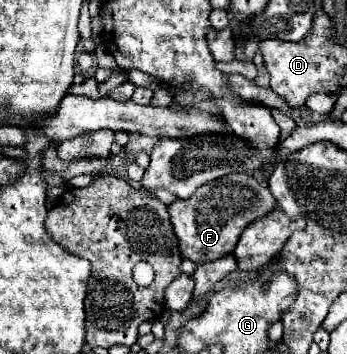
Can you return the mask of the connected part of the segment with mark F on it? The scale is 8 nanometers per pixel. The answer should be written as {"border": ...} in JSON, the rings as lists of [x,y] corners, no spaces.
{"border":[[[230,174],[224,176],[224,180],[202,184],[188,200],[174,200],[168,206],[168,212],[174,232],[180,240],[182,258],[190,258],[192,262],[198,264],[198,262],[218,260],[230,254],[240,238],[240,232],[252,220],[268,214],[274,208],[276,200],[268,188],[260,186],[248,174]]]}

